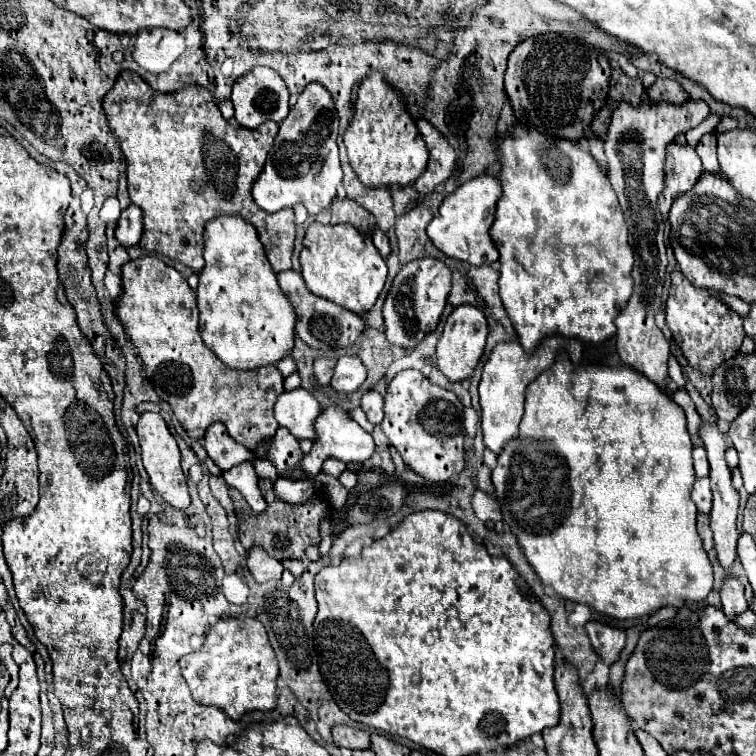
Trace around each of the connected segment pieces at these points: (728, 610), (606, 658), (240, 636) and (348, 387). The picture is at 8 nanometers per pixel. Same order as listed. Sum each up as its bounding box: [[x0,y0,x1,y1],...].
[[721,574,749,622],[585,622,625,664],[179,618,279,720],[331,356,365,392]]

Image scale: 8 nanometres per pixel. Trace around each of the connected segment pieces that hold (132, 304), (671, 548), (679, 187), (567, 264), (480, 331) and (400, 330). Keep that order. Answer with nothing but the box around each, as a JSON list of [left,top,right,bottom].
[[113,256,283,450],[493,360,713,620],[659,142,703,216],[491,126,633,354],[437,304,489,382],[383,256,451,350]]

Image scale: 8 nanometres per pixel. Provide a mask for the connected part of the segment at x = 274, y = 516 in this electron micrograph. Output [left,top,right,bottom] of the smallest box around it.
[229,480,329,560]

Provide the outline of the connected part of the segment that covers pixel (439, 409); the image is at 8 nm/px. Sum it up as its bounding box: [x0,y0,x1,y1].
[381,370,465,482]

